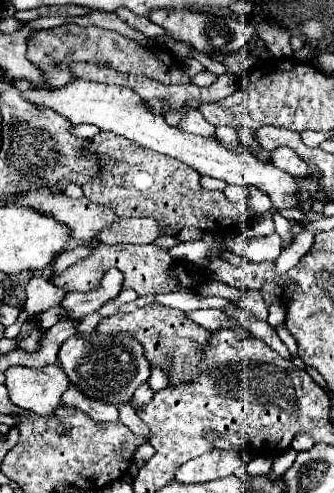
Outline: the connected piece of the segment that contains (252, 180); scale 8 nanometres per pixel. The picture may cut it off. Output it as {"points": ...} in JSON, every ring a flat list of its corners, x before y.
{"points":[[78,79,74,83,68,83,66,87,60,87,60,89,50,89,50,91,32,89,32,91,24,91,22,95,40,107,50,107,50,109,58,111,60,115,74,121,76,125,78,123,92,123,100,131,112,131,120,137,126,137,134,143,144,145,146,149,174,157,174,159,194,167,200,175,210,175,210,177,222,179,226,183,244,185,244,187,254,185,272,199,276,211,298,207,298,203,300,203,300,199,294,197,294,193,298,193,298,185,296,185,294,177,276,169,272,163,264,163,264,161,256,159,252,153,228,151,216,139,204,139,198,135,184,133,178,127,170,127,162,115,154,115,152,111,148,111,144,107,142,97,138,97,128,87,102,85,102,83]]}

